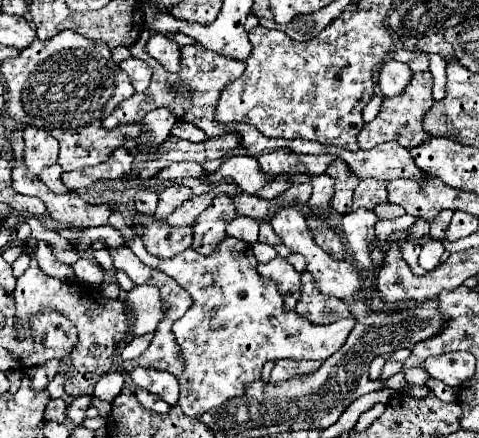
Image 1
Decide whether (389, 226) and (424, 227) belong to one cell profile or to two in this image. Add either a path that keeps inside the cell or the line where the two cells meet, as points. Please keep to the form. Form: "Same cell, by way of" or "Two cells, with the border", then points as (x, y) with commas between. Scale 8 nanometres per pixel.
Two cells, with the border (407, 230), (416, 222), (416, 217)

